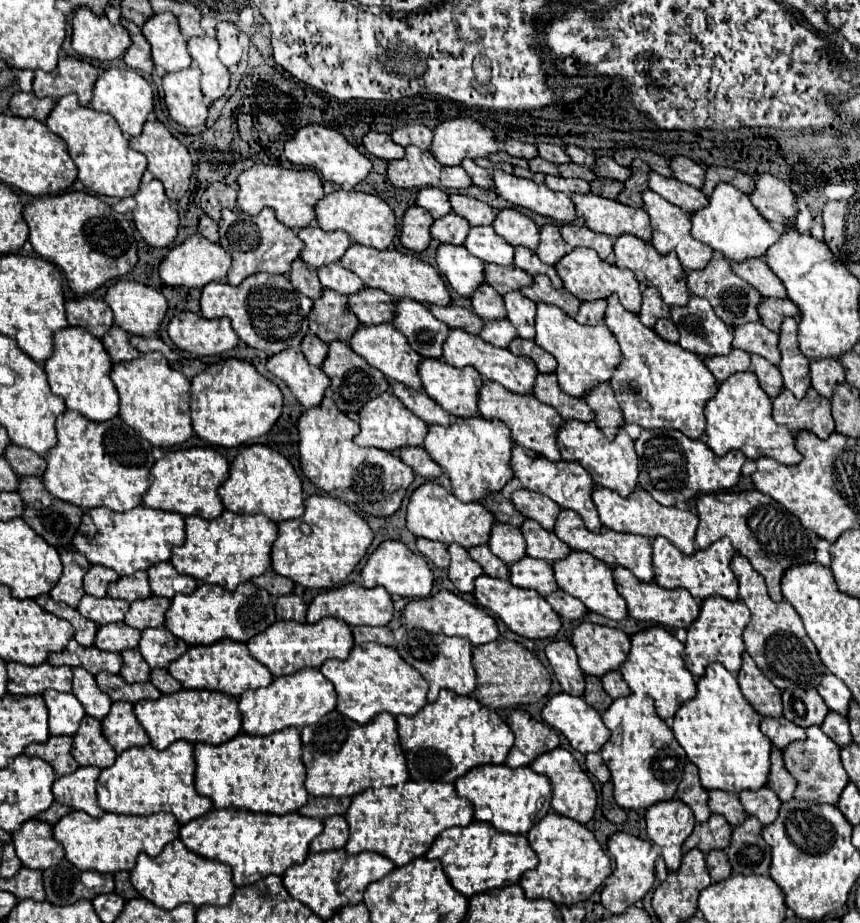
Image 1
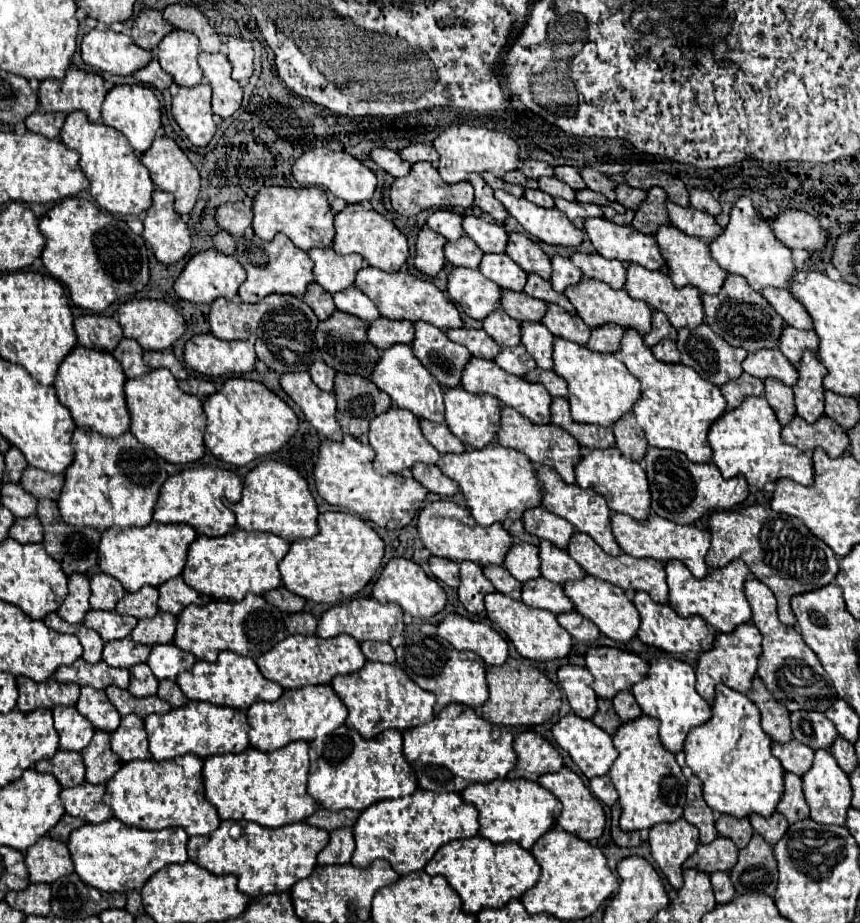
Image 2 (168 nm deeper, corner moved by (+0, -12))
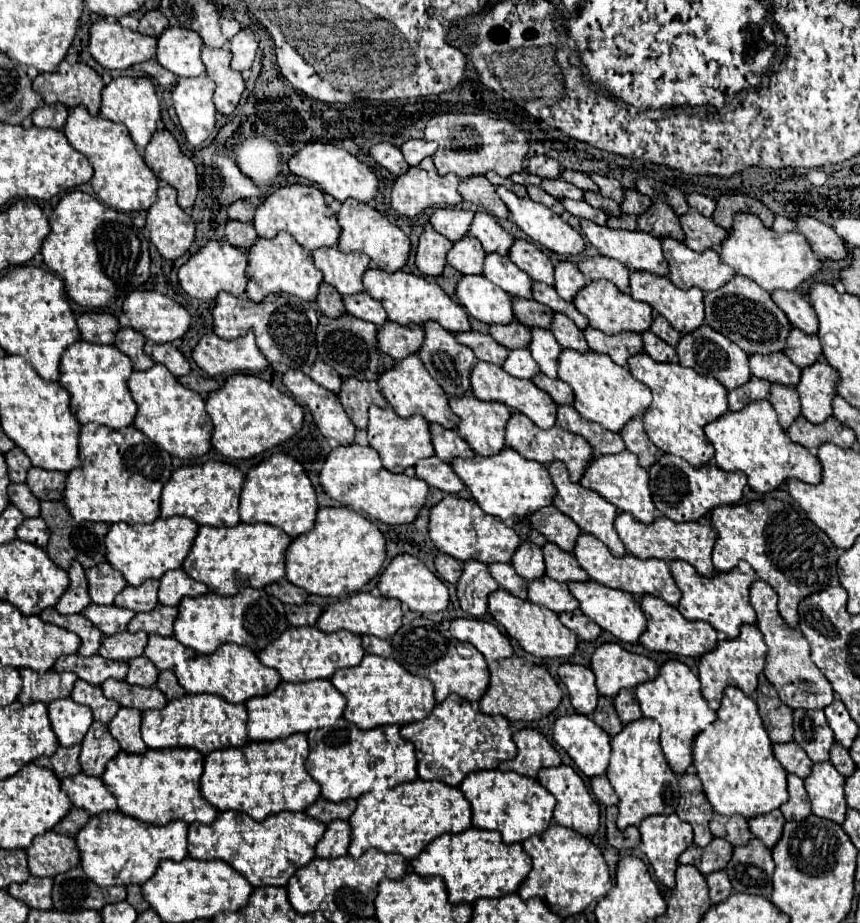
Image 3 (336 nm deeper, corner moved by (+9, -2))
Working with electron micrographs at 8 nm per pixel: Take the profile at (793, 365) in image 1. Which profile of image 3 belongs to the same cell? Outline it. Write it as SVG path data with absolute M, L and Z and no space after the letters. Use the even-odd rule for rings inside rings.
M823 360L801 370L801 380L795 386L795 390L801 400L801 414L813 424L821 424L825 418L831 416L831 400L837 394L837 392L833 392L833 378L837 378L837 372Z

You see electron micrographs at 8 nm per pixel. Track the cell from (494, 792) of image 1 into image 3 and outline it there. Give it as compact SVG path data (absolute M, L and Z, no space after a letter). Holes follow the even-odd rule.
M481 770L481 772L469 772L459 788L471 802L473 826L501 832L507 844L523 842L529 836L543 832L553 820L555 796L547 788L543 788L535 778L521 776L515 772Z

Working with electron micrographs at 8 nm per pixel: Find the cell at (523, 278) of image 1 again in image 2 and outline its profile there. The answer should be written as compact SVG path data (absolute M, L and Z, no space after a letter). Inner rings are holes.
M504 290L502 296L502 310L518 322L540 322L546 314L546 304L542 300L530 298L524 292L510 292Z

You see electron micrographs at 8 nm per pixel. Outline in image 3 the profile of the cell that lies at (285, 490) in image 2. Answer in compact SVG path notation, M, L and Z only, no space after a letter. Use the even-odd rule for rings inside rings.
M271 454L269 458L261 460L247 472L239 502L241 522L273 524L287 532L291 538L297 538L299 534L305 534L313 528L315 512L317 512L315 488L307 478L303 466L289 454Z

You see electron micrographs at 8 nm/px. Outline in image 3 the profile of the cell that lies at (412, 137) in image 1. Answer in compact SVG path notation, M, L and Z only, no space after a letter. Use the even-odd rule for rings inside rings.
M407 140L401 146L401 152L409 166L417 166L417 162L421 162L423 158L433 156L435 150L437 150L437 144L429 142L429 140Z

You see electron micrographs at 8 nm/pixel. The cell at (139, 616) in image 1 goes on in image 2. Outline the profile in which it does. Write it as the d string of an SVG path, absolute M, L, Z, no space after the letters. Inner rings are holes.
M158 612L154 618L142 618L138 620L136 628L132 630L134 642L140 644L170 644L174 640L176 632L176 616L168 612Z

